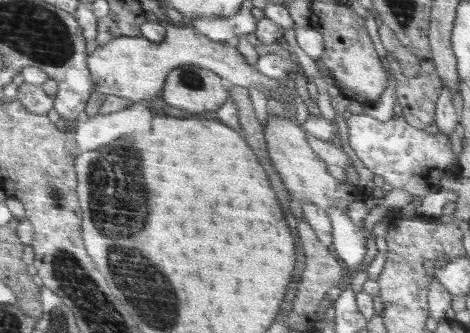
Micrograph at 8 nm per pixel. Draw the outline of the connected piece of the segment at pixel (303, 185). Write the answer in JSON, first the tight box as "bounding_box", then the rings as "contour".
{"bounding_box":[263,116,356,210],"contour":[[[268,116],[263,133],[271,163],[288,192],[294,194],[300,201],[314,203],[324,210],[329,209],[330,205],[338,205],[341,209],[348,210],[348,206],[356,200],[356,188],[346,181],[337,181],[328,173],[327,164],[309,145],[307,134],[301,123]]]}

